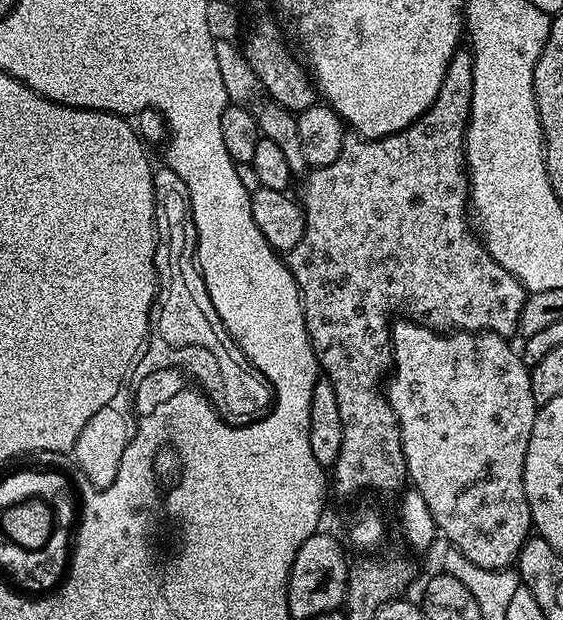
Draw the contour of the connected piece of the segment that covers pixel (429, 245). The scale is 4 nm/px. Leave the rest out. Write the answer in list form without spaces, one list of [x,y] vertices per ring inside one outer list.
[[[457,50],[450,58],[450,66],[446,70],[446,78],[438,90],[438,98],[434,98],[432,105],[414,123],[406,126],[401,132],[386,136],[382,140],[366,140],[363,136],[355,134],[345,135],[342,154],[338,154],[337,161],[330,162],[330,166],[311,169],[303,177],[305,180],[302,207],[305,216],[305,233],[302,234],[302,240],[286,253],[286,263],[300,291],[306,330],[316,355],[316,361],[320,363],[321,373],[328,379],[330,386],[334,386],[334,395],[338,397],[338,414],[342,418],[342,451],[338,454],[334,473],[336,472],[336,488],[344,496],[356,496],[359,492],[397,491],[396,493],[399,493],[405,487],[403,484],[406,484],[408,480],[408,463],[404,457],[400,437],[400,419],[394,414],[385,389],[382,387],[382,381],[389,375],[392,367],[390,321],[393,317],[397,314],[407,313],[411,319],[445,334],[453,330],[457,332],[492,332],[496,336],[508,338],[516,332],[518,318],[522,314],[526,295],[524,287],[518,282],[518,278],[514,278],[514,274],[510,274],[510,270],[506,270],[502,266],[498,266],[498,262],[494,262],[492,255],[484,249],[484,241],[470,227],[470,189],[464,159],[464,131],[468,129],[468,111],[473,88],[474,70],[472,69],[471,51]]]

